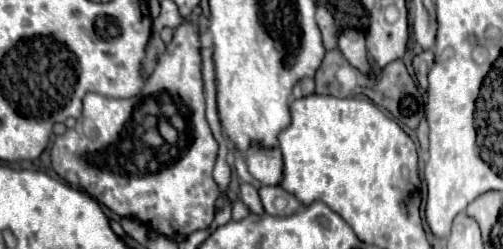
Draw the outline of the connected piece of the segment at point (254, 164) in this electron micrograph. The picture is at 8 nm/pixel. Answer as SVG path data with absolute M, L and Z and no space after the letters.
M249 148L247 154L249 172L263 184L263 186L279 186L283 180L283 156L279 148Z

